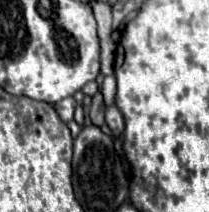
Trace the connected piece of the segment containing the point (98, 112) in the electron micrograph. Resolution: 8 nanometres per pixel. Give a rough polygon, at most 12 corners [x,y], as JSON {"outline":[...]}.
{"outline":[[101,92],[93,94],[91,122],[101,126],[105,122],[105,104]]}

